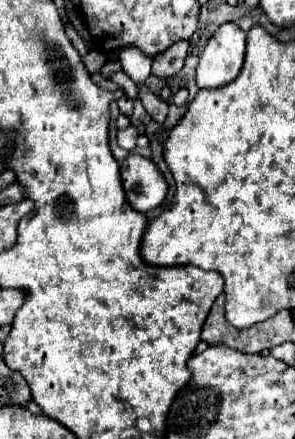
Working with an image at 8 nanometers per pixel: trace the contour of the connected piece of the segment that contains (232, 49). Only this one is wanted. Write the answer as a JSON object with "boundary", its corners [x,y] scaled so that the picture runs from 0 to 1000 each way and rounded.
{"boundary":[[[759,52],[692,107],[664,157],[678,203],[746,203],[786,189],[827,144],[834,75],[800,52]]]}

